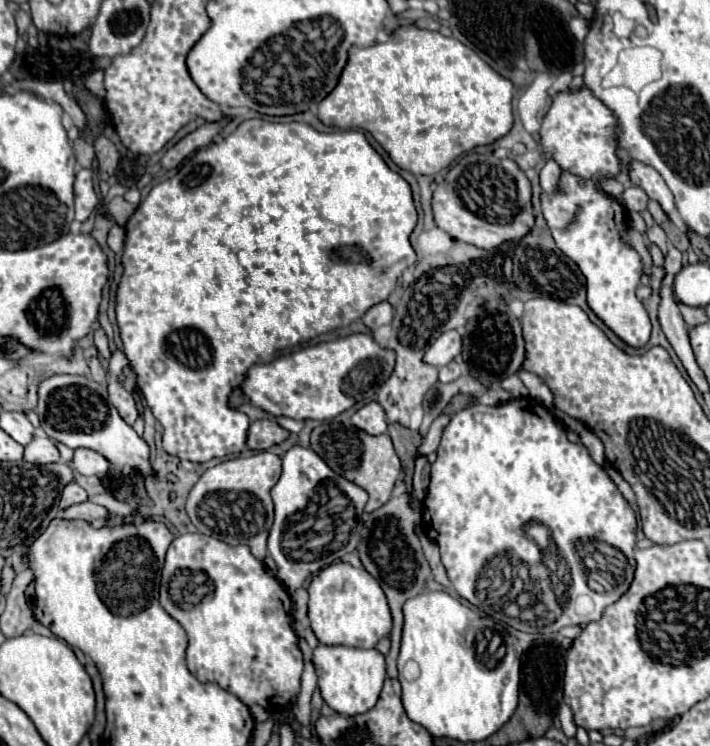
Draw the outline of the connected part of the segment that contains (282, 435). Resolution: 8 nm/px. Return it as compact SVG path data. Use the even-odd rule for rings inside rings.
M254 420L250 422L248 436L246 436L246 446L250 450L268 450L274 444L280 444L282 440L288 438L288 432L280 428L274 420Z

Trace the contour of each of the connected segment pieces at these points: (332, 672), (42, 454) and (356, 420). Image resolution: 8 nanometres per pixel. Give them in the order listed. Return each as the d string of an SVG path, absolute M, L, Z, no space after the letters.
M320 644L314 650L314 666L318 674L318 688L322 692L324 702L344 716L364 714L368 712L382 690L382 684L386 680L386 662L384 656L376 650L358 650L348 646L324 646Z
M36 430L30 444L24 446L24 462L30 464L52 464L58 462L60 454L54 442L46 436L44 430Z
M370 402L366 406L362 406L360 410L354 412L352 416L352 424L356 428L362 428L368 434L384 434L388 428L388 420L386 420L386 412L378 402Z

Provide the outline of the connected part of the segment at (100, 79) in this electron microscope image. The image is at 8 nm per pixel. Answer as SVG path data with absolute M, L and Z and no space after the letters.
M94 70L86 80L86 88L96 96L104 96L106 94L106 90L104 90L104 70Z

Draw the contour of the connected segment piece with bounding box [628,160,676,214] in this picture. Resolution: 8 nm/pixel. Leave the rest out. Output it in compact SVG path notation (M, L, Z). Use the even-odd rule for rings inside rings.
M632 160L628 174L630 174L632 184L640 186L648 194L648 198L656 200L666 214L676 212L676 204L674 204L674 196L672 196L670 188L666 186L662 176L652 166L638 162L638 160Z

